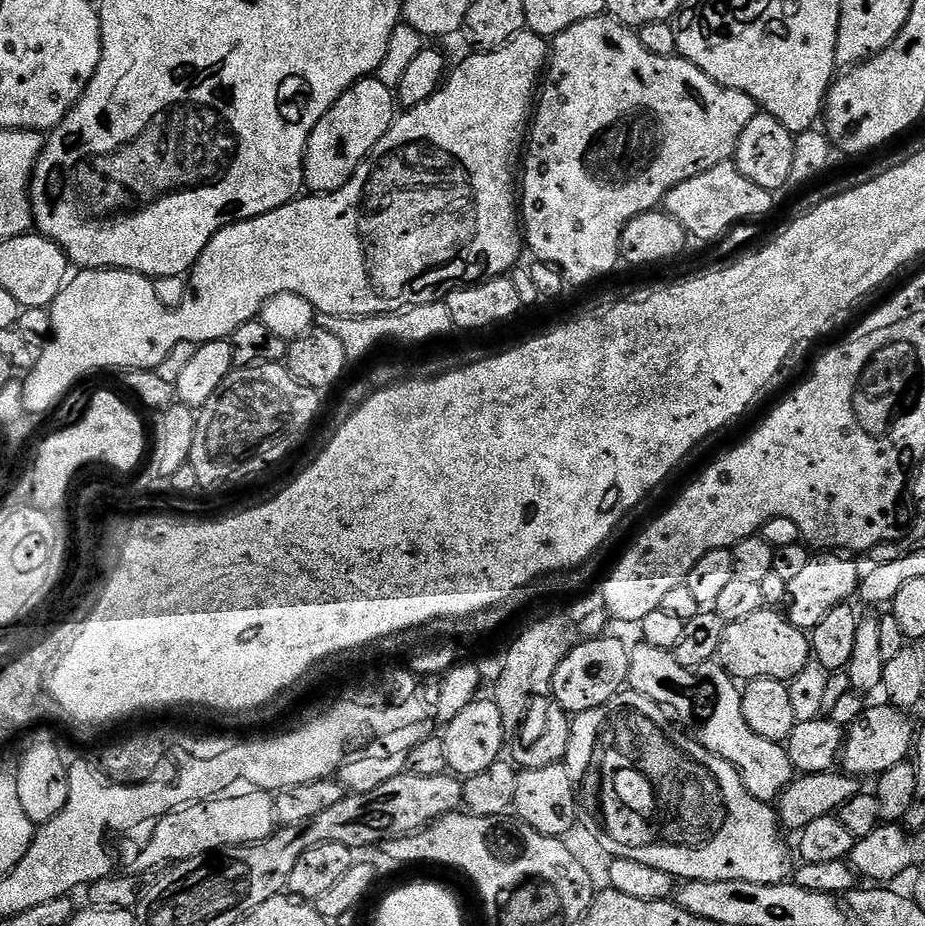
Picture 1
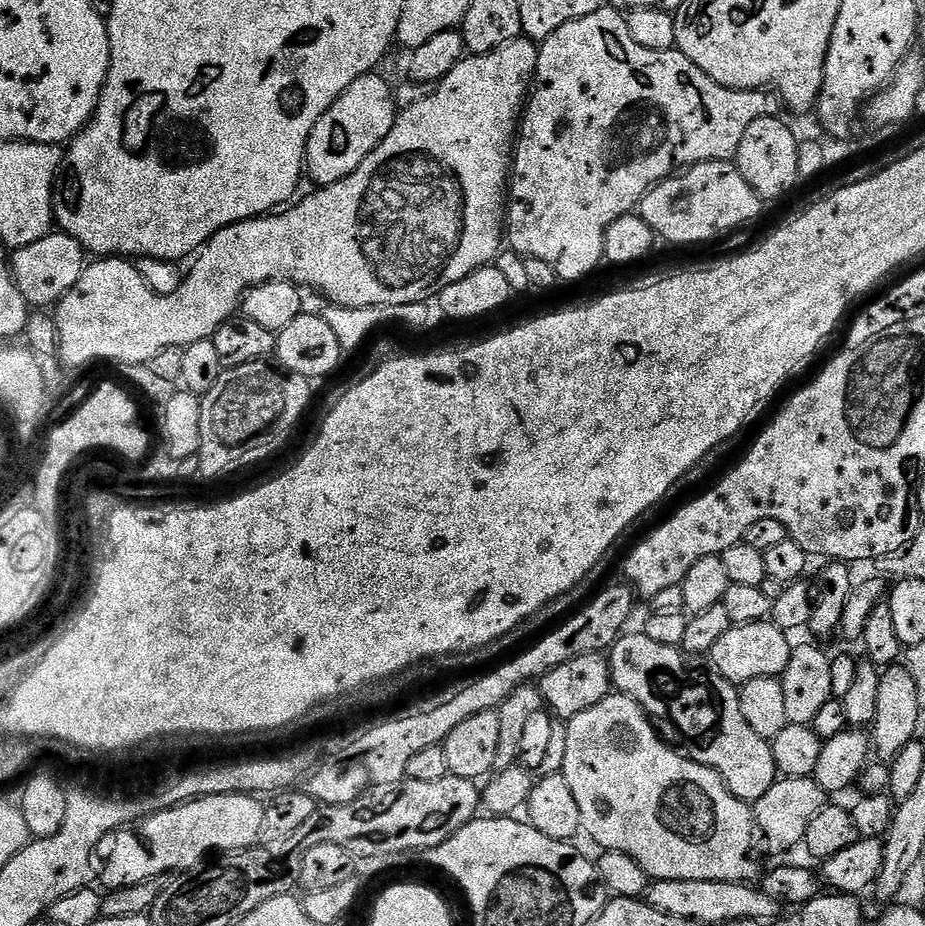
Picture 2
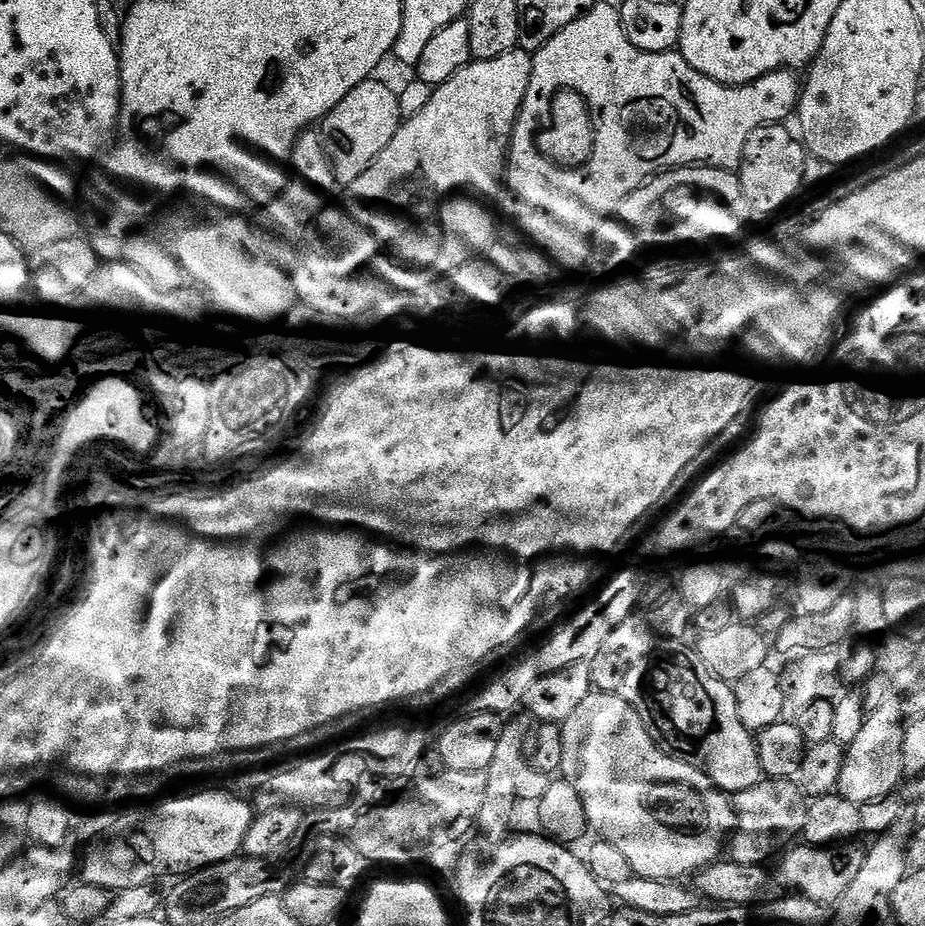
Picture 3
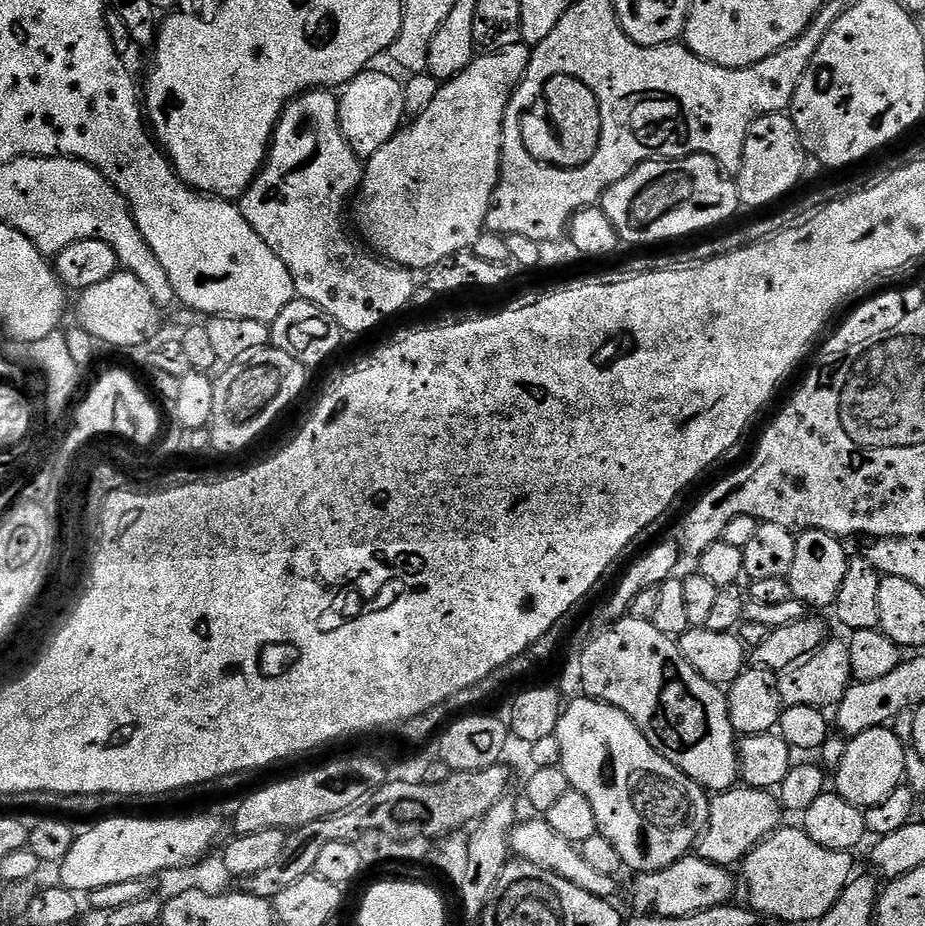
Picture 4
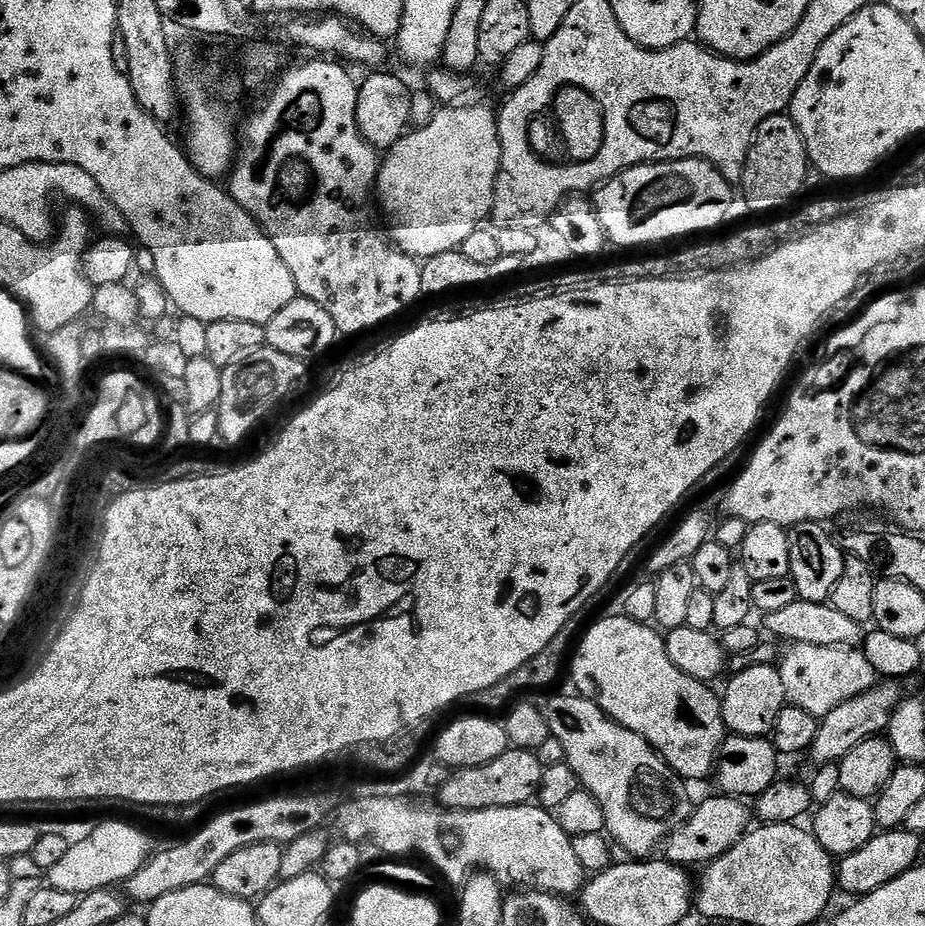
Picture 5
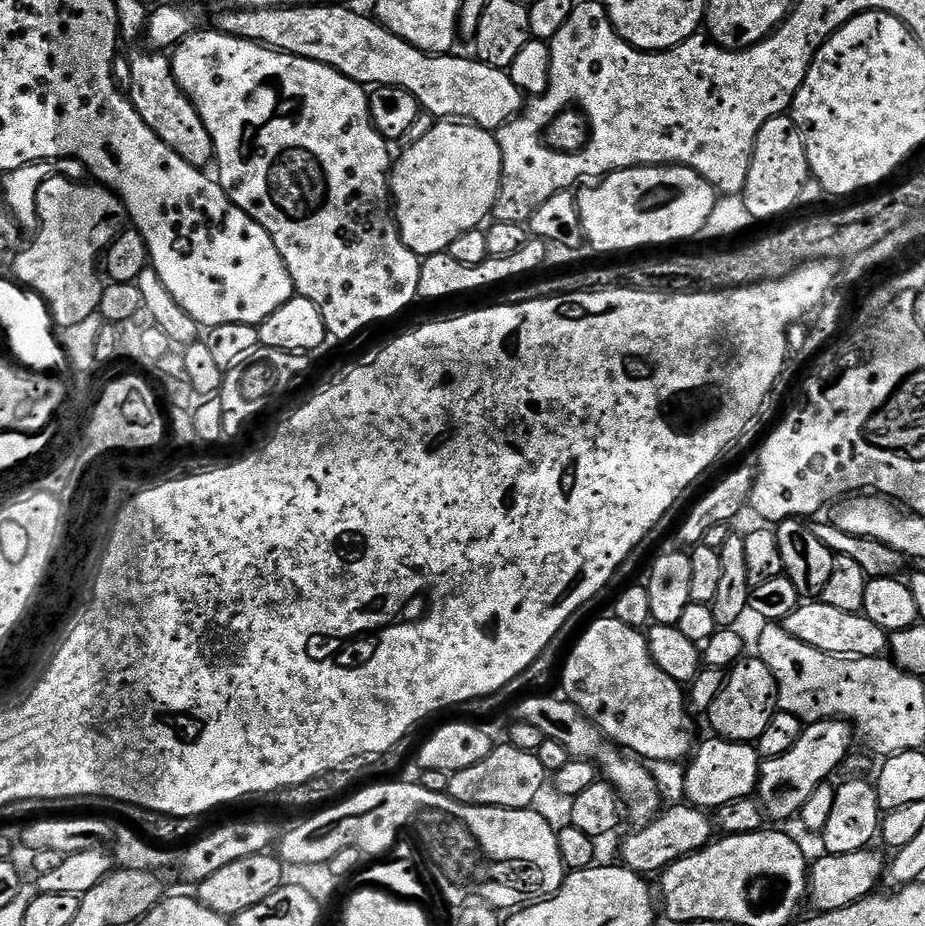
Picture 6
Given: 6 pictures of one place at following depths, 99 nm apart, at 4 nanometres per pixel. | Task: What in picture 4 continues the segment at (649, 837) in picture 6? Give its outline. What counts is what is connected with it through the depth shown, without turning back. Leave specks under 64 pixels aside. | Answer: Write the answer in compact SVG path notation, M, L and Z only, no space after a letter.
M737 786L729 792L713 795L711 801L712 820L698 845L698 855L703 860L725 866L739 865L753 848L764 843L777 828L781 827L780 801L771 791L763 788Z

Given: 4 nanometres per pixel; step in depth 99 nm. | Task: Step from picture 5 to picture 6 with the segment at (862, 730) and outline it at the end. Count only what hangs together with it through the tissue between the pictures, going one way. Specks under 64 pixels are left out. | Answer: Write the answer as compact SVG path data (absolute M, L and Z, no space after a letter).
M820 720L816 724L808 724L798 742L794 742L786 754L764 760L760 765L758 799L767 819L772 821L799 817L802 806L810 802L810 794L814 794L818 786L829 783L836 767L839 764L841 767L847 761L853 751L852 740L854 744L854 729L849 721Z

